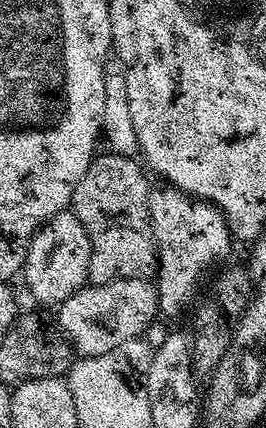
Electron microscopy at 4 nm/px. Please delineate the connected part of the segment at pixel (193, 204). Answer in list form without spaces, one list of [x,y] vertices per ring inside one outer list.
[[[162,186],[162,189],[150,193],[150,221],[154,231],[154,240],[158,244],[158,270],[156,273],[156,287],[158,290],[158,310],[163,317],[178,316],[186,308],[190,295],[198,288],[202,275],[213,264],[221,265],[226,255],[230,252],[232,237],[230,226],[222,213],[212,204],[197,198],[191,199],[179,188]]]

